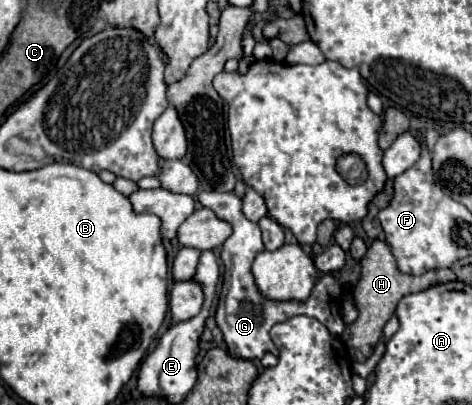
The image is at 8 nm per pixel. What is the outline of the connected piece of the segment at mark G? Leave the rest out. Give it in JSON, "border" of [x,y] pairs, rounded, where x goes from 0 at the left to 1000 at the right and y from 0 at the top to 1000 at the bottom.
{"border":[[[428,474],[419,479],[419,494],[428,509],[453,519],[466,543],[492,553],[492,583],[470,602],[466,617],[466,644],[475,654],[470,684],[479,711],[456,773],[456,793],[472,825],[483,874],[492,884],[517,889],[551,889],[564,869],[585,874],[585,854],[576,849],[568,820],[585,795],[597,795],[597,746],[576,746],[559,736],[547,721],[530,667],[542,627],[559,617],[547,553],[521,543],[521,533],[513,528],[513,494],[492,474]]]}

